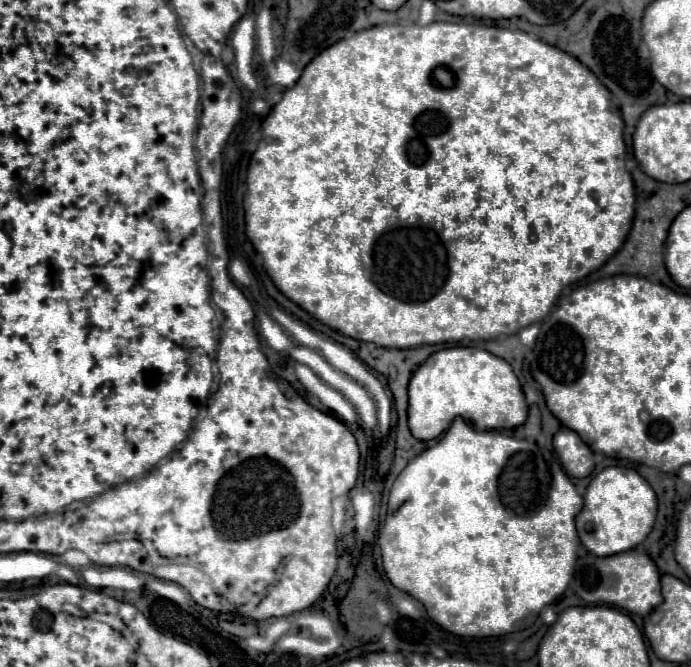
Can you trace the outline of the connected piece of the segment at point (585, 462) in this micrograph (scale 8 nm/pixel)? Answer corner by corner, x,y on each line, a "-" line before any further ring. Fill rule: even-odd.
560,429
554,435
554,451
570,477
588,477
594,469
594,455
576,431

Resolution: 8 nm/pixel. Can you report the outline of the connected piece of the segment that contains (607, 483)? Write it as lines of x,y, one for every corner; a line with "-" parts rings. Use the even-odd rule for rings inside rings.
606,467
588,485
584,509
576,517
576,529
582,545
598,555
608,557
628,551
642,543
652,531
656,519
656,495
648,481
630,467

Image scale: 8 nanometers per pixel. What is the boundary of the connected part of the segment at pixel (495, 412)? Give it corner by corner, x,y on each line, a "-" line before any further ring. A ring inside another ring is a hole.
446,347
418,367
408,385
410,431
420,441
430,441
448,431
454,417
464,417
478,431
514,429
526,421
528,405
512,367
476,347

